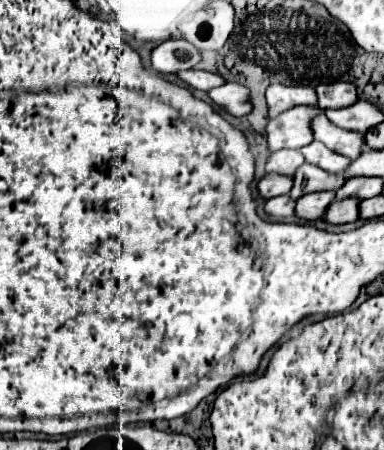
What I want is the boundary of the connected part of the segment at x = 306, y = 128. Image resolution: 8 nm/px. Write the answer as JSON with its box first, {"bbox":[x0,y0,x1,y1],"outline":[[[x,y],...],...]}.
{"bbox":[267,106,317,152],"outline":[[[293,106],[285,112],[281,112],[277,118],[271,118],[267,122],[267,146],[271,152],[283,150],[283,148],[303,148],[313,142],[311,134],[311,114],[317,114],[315,106]]]}

